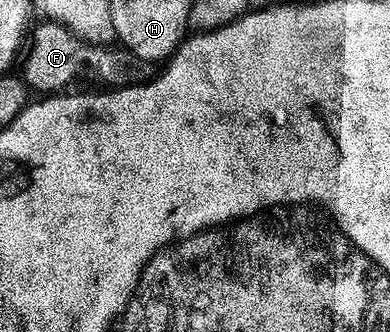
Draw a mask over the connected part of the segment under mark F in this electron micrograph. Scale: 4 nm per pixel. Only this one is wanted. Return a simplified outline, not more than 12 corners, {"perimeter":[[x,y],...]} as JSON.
{"perimeter":[[61,24],[32,29],[23,79],[60,93],[76,76],[148,84],[153,62],[87,44]]}

